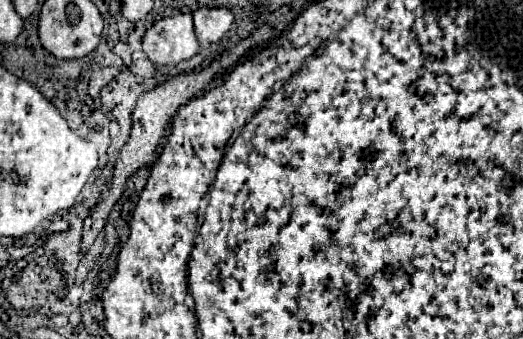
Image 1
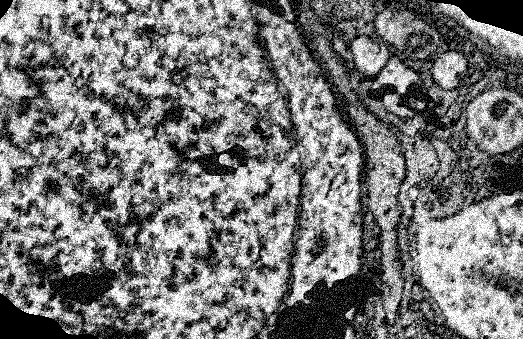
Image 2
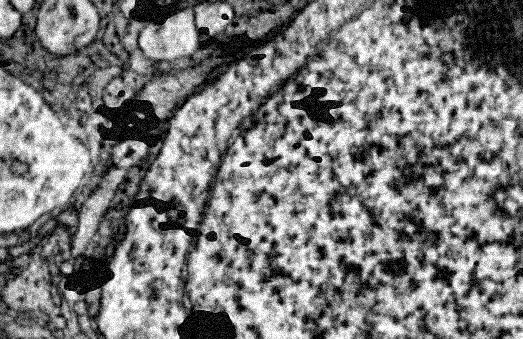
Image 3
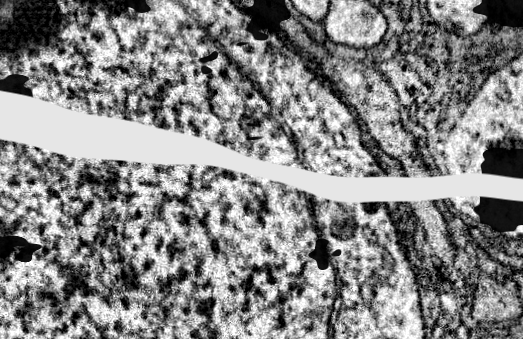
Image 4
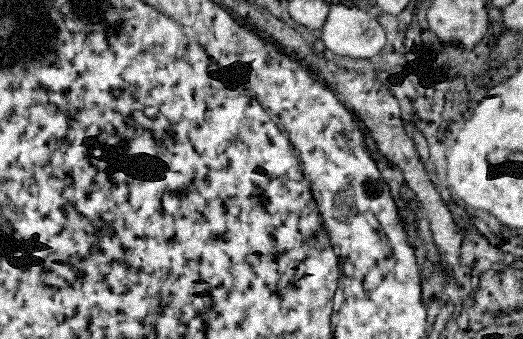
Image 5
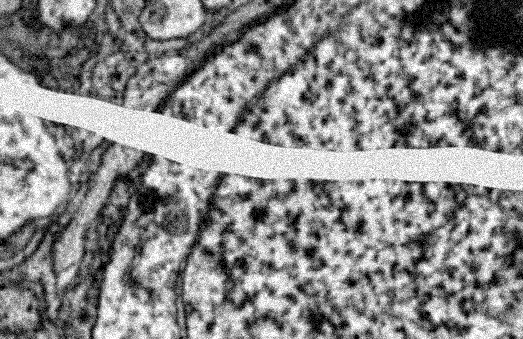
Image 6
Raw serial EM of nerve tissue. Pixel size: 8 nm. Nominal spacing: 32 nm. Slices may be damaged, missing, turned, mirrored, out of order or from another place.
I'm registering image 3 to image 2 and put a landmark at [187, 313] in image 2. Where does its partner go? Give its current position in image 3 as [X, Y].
[267, 331]

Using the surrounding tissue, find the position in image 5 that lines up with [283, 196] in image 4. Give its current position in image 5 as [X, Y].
[284, 185]

